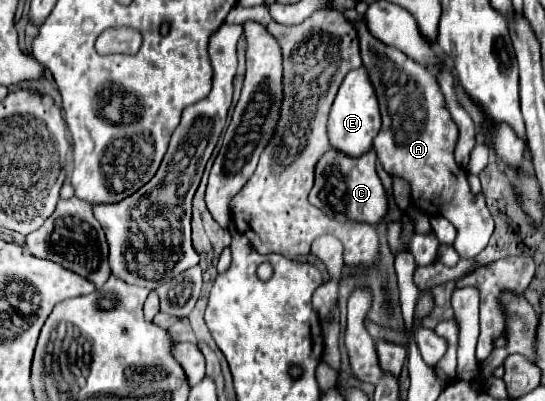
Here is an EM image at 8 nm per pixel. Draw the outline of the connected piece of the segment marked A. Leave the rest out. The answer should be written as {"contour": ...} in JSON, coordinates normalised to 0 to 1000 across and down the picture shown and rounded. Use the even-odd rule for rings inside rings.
{"contour":[[[664,47],[646,52],[661,92],[664,162],[675,172],[683,217],[690,227],[701,287],[701,322],[686,347],[694,401],[716,436],[741,441],[756,471],[760,511],[778,531],[815,536],[837,566],[833,616],[848,646],[870,646],[892,611],[906,576],[903,536],[888,506],[888,486],[862,481],[855,426],[833,401],[833,362],[840,342],[837,307],[815,267],[815,242],[796,182],[749,147],[734,122],[705,112],[675,82]]]}

